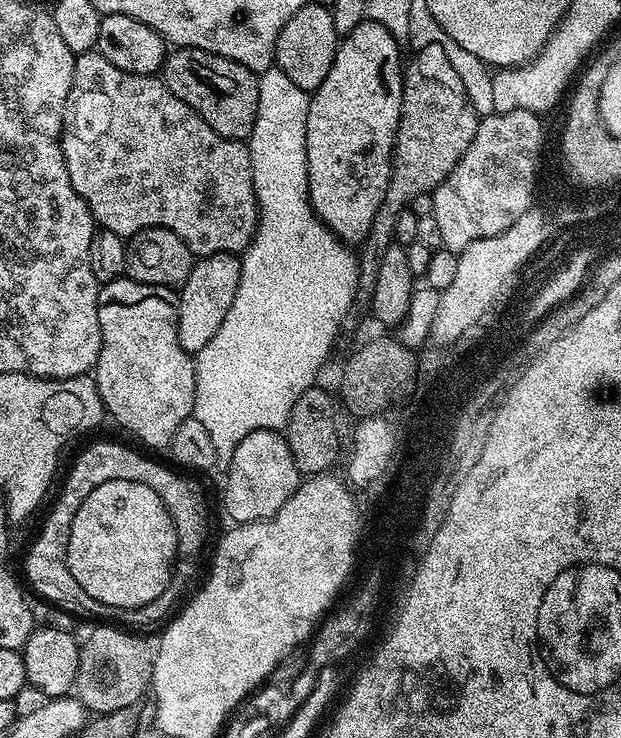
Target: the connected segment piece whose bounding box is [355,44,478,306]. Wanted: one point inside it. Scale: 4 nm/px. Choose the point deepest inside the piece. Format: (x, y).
(437, 124)

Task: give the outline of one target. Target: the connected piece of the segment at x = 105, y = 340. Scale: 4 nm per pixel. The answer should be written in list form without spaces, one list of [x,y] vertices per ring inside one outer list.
[[[121,278],[100,285],[98,294],[98,326],[102,346],[96,359],[94,379],[104,403],[105,413],[113,416],[132,436],[137,436],[152,448],[167,449],[174,438],[174,430],[192,416],[196,366],[193,357],[178,342],[177,297],[173,289],[150,286],[146,282]]]

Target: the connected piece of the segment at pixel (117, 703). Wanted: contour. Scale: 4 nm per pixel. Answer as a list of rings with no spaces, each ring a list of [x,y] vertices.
[[[100,626],[89,634],[80,644],[80,657],[78,658],[78,674],[74,695],[77,700],[83,702],[85,709],[92,714],[107,714],[109,712],[124,712],[132,708],[144,692],[149,691],[152,683],[152,662],[154,659],[153,645],[148,645],[140,636],[135,636],[135,631],[125,630],[120,626]]]

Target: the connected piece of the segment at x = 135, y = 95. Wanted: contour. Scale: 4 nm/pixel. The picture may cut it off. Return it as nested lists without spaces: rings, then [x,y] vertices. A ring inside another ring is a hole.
[[[95,50],[77,55],[74,82],[68,95],[68,105],[64,111],[64,131],[60,133],[60,145],[64,151],[64,161],[70,174],[70,182],[74,190],[78,190],[78,194],[86,202],[93,221],[100,228],[105,228],[125,238],[147,228],[174,230],[174,234],[178,234],[178,238],[186,242],[186,246],[196,258],[223,252],[243,253],[252,243],[252,239],[256,237],[256,227],[260,221],[260,207],[254,194],[252,153],[249,145],[243,140],[222,138],[214,130],[210,130],[208,123],[193,108],[186,106],[182,98],[174,98],[174,94],[170,94],[170,90],[164,85],[159,75],[143,76],[126,70],[118,70],[114,62],[110,62],[101,52]]]

